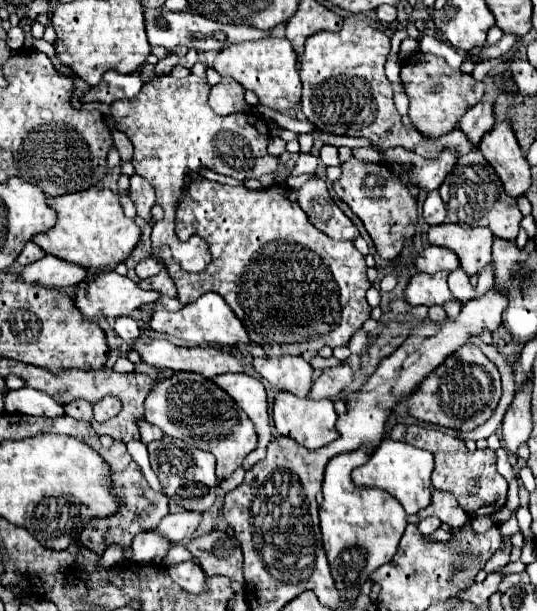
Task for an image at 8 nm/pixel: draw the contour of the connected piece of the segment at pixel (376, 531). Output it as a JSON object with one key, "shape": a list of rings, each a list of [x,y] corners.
{"shape":[[[355,450],[355,452],[347,452],[347,454],[339,454],[335,456],[325,470],[325,480],[323,480],[323,504],[319,506],[319,520],[321,520],[321,534],[323,534],[323,548],[331,566],[331,576],[337,578],[337,572],[343,574],[367,574],[367,572],[375,572],[379,566],[387,564],[395,552],[397,552],[397,544],[405,532],[407,526],[407,514],[401,508],[401,504],[387,492],[379,490],[379,488],[357,488],[351,480],[351,472],[353,468],[365,464],[369,460],[369,454],[365,450]]]}

